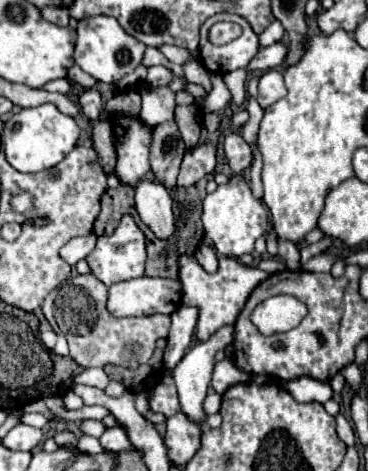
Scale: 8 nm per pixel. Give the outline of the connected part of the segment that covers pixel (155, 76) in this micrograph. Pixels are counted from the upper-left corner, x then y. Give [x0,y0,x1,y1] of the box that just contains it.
[147,66,173,86]

